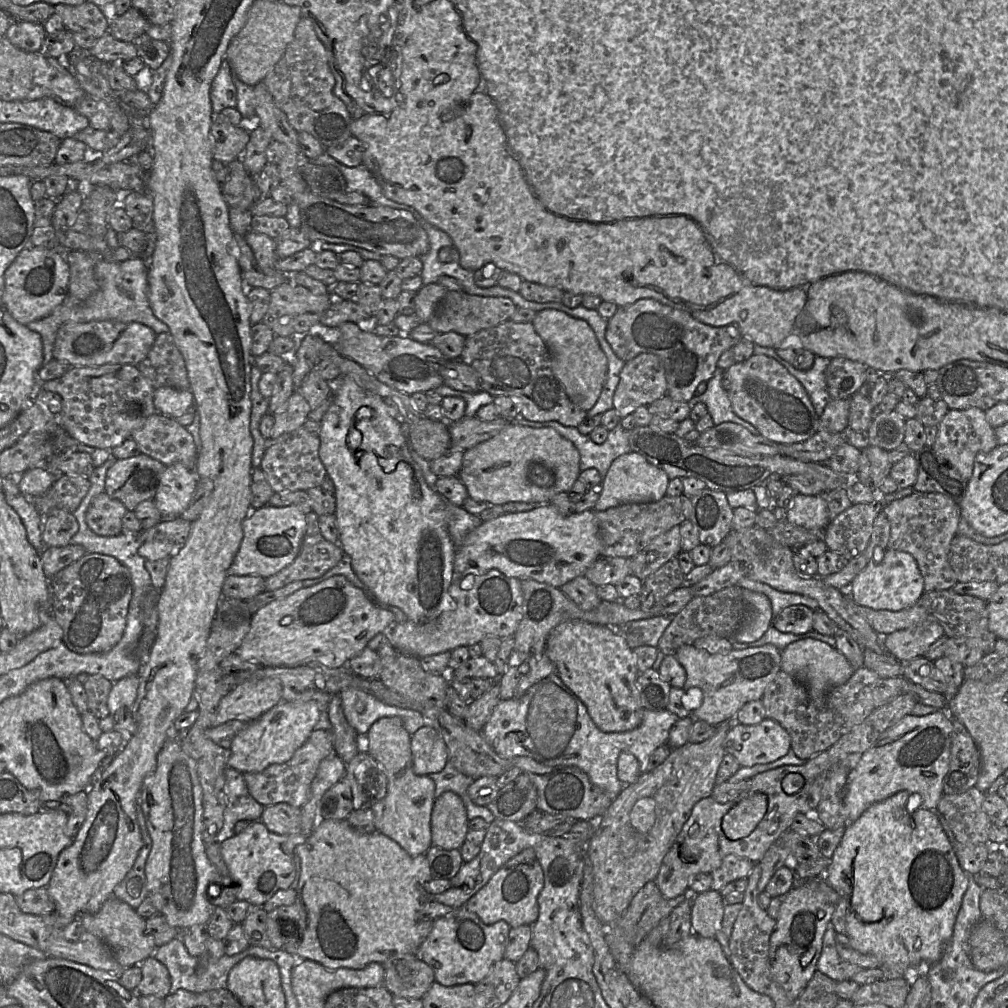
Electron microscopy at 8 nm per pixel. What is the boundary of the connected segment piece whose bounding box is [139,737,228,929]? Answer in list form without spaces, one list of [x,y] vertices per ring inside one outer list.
[[[168,737],[165,741],[162,749],[157,755],[157,764],[152,773],[147,775],[142,783],[141,791],[139,794],[139,806],[145,817],[146,827],[152,840],[152,848],[145,865],[146,875],[146,887],[147,897],[151,899],[151,902],[157,909],[157,913],[165,917],[167,922],[177,928],[181,929],[196,924],[207,924],[213,913],[214,905],[207,895],[212,883],[219,883],[222,879],[228,879],[222,877],[218,868],[209,860],[206,854],[206,844],[204,843],[203,836],[203,806],[202,806],[202,787],[199,782],[197,774],[197,763],[196,761],[188,756],[182,749],[181,740],[175,737]]]

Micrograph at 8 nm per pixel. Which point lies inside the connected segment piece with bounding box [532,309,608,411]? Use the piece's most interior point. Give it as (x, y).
(578, 362)

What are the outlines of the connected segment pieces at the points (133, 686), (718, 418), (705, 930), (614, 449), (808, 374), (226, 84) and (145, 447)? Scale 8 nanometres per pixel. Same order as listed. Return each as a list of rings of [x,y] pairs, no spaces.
[[[129,675],[114,682],[108,696],[108,708],[115,722],[122,720],[132,708],[137,698],[140,676]]]
[[[717,367],[714,376],[707,382],[707,390],[700,396],[694,396],[687,403],[690,409],[698,402],[704,403],[708,408],[708,413],[712,416],[714,425],[723,422],[733,422],[749,430],[754,435],[760,435],[759,430],[752,424],[744,421],[733,411],[728,392],[722,387],[722,377],[726,370]]]
[[[719,891],[693,894],[691,899],[692,931],[704,937],[715,937],[724,915],[724,899]]]
[[[518,415],[514,423],[533,428],[551,427],[561,436],[570,440],[580,453],[580,470],[595,468],[602,480],[606,476],[611,463],[619,456],[631,451],[629,446],[629,431],[625,430],[621,421],[608,433],[608,437],[602,444],[593,442],[589,435],[583,435],[577,427],[564,426],[557,421],[538,422],[525,419]]]
[[[756,345],[754,353],[771,357],[781,363],[803,385],[816,414],[819,417],[822,415],[825,406],[831,400],[827,388],[826,371],[832,359],[815,356],[814,364],[810,369],[800,370],[781,358],[773,348]]]
[[[226,57],[221,63],[220,69],[212,81],[210,88],[210,101],[214,115],[217,115],[225,108],[236,108],[237,106],[237,90]]]
[[[154,413],[142,428],[131,435],[140,453],[162,462],[166,466],[180,463],[194,468],[198,454],[192,435],[175,418]]]

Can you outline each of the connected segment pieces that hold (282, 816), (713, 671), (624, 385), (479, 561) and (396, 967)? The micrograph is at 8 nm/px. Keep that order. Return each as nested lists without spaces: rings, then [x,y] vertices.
[[[288,803],[266,806],[261,819],[268,830],[277,834],[295,834],[301,831],[301,809]]]
[[[773,644],[752,647],[743,650],[732,650],[728,653],[709,654],[696,648],[694,645],[683,645],[674,652],[675,657],[686,671],[686,680],[683,686],[685,692],[690,688],[700,688],[702,704],[692,711],[694,720],[703,720],[711,725],[733,722],[737,712],[748,702],[761,699],[767,686],[781,670],[782,651]]]
[[[642,353],[627,361],[620,372],[620,379],[613,396],[613,408],[620,418],[635,412],[640,406],[648,406],[667,394],[665,368],[660,358]]]
[[[544,504],[529,511],[505,513],[492,520],[483,521],[466,536],[462,545],[456,549],[453,568],[455,574],[462,578],[462,573],[470,568],[477,568],[479,575],[491,569],[497,569],[507,577],[519,580],[532,579],[560,588],[570,580],[585,575],[586,570],[600,556],[601,542],[594,510],[563,515],[552,504]]]
[[[417,954],[393,955],[383,966],[383,985],[393,997],[422,999],[436,981],[431,966]]]

